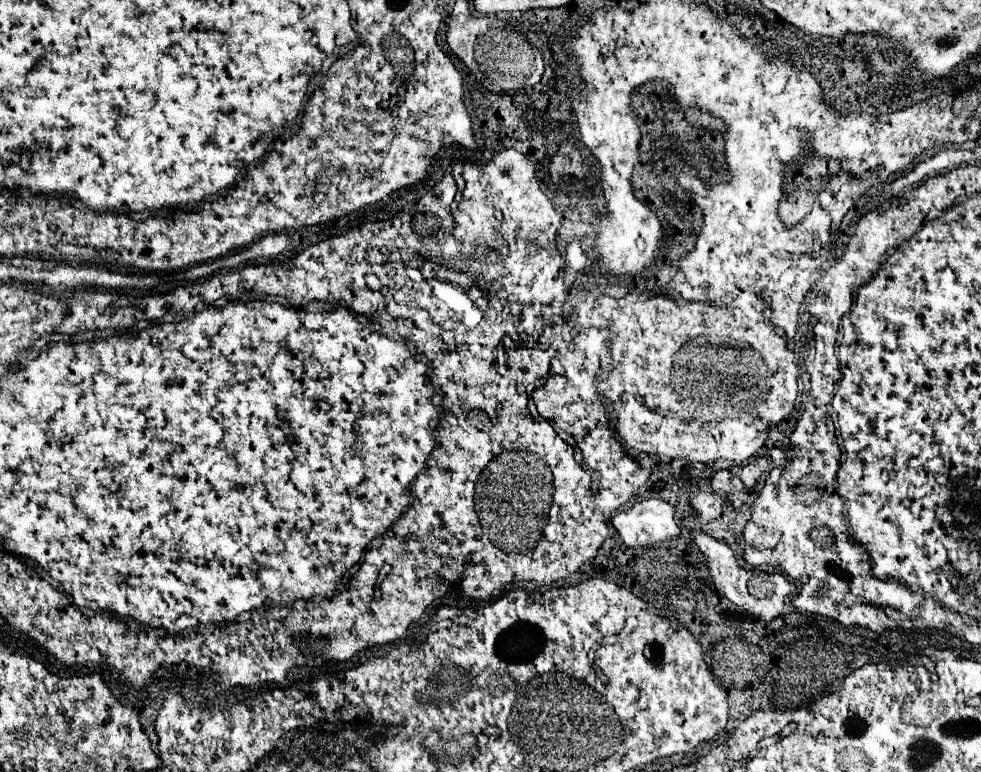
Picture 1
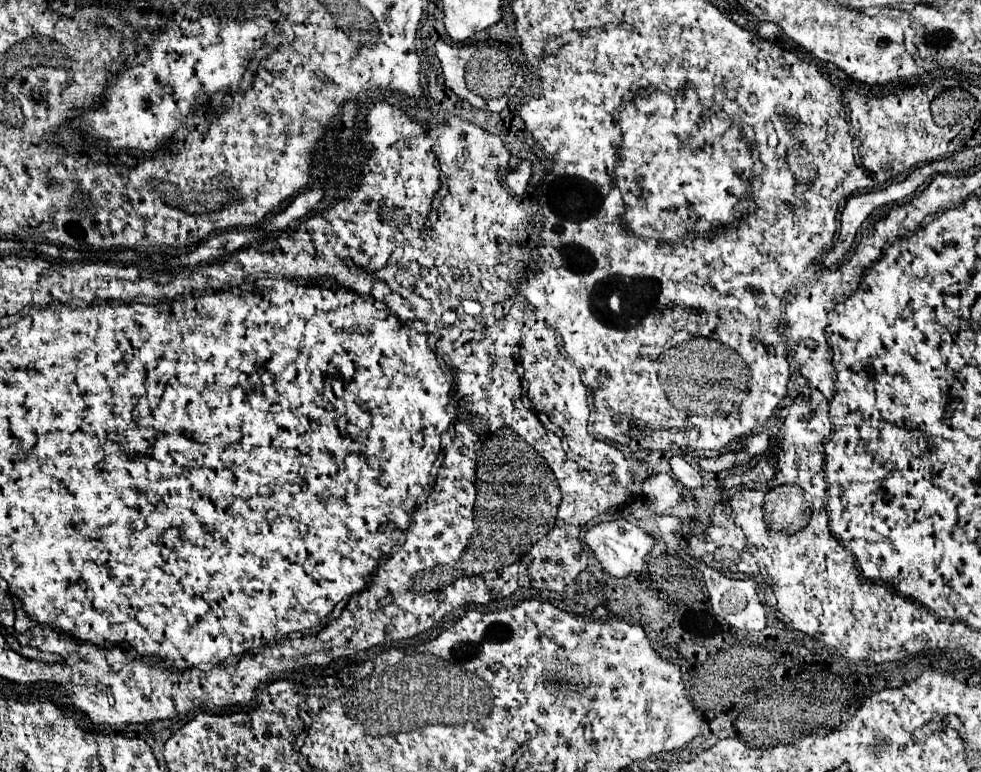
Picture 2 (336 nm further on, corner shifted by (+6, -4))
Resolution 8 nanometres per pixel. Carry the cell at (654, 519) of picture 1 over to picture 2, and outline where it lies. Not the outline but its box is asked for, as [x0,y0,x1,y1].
[585,520,655,578]

